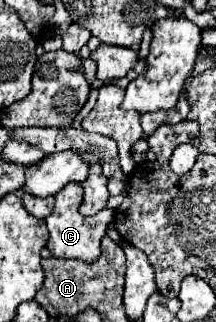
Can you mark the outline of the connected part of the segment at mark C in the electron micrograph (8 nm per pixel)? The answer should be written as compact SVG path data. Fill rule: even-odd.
M69 183L55 195L55 207L53 207L51 215L45 219L45 223L49 227L47 249L53 253L53 257L65 257L65 259L77 257L77 259L93 261L101 253L99 241L107 233L107 225L113 221L113 211L101 211L93 217L83 217L79 213L81 199L83 199L81 183Z

